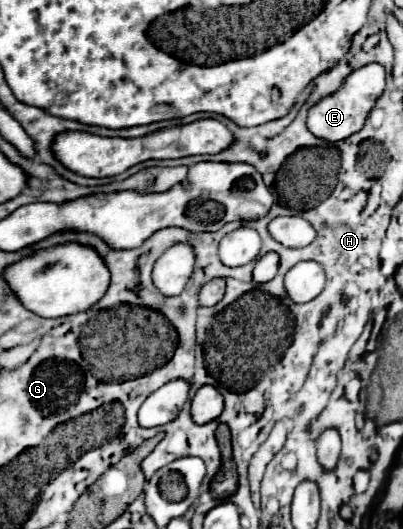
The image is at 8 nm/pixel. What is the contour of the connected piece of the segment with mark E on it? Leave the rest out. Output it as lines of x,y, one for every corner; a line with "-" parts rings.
371,63
365,65
361,69
355,69
339,87
339,91
323,97
319,103
315,103
309,111
307,111
307,129
325,141
341,141
347,139
349,135
357,133
369,111
373,109
377,97
383,93
385,89
385,69
379,63

